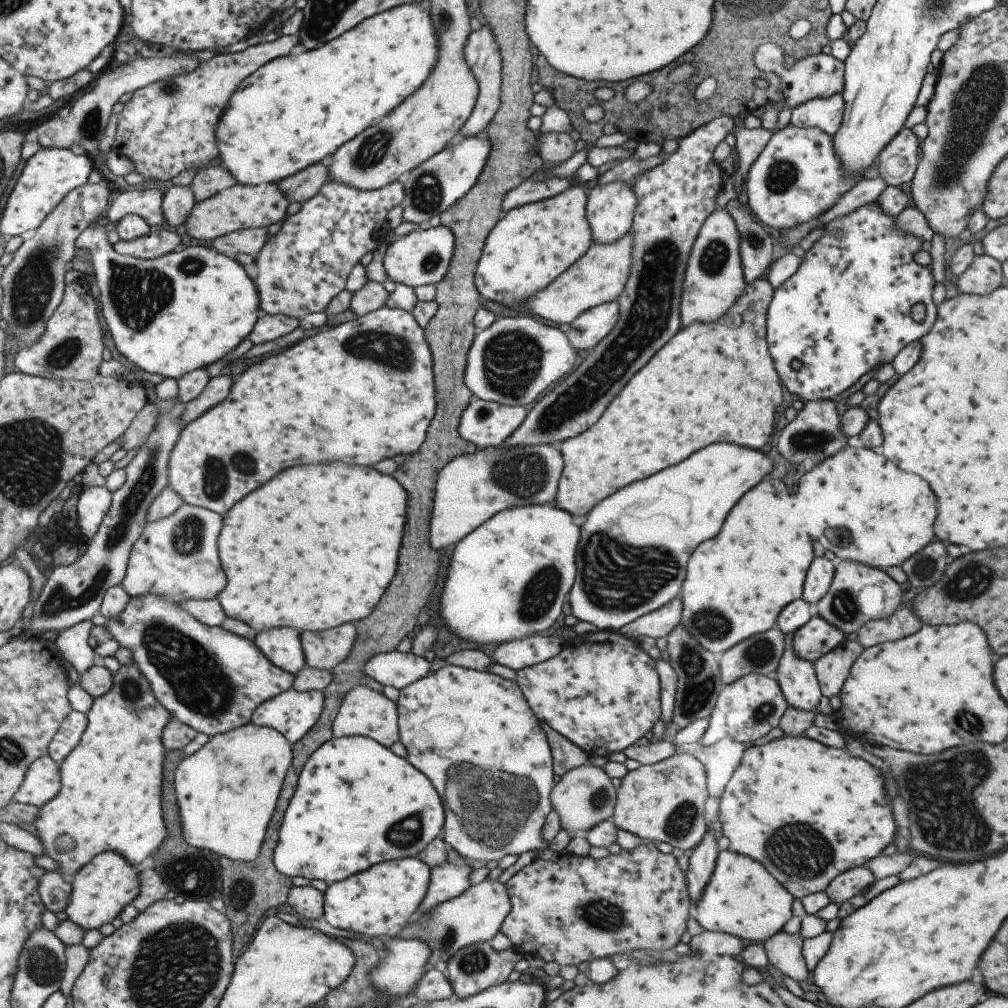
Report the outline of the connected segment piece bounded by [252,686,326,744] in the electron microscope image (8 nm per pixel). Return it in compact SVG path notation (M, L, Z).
M293 686L259 706L252 722L278 730L294 744L318 724L325 704L324 691L303 692Z

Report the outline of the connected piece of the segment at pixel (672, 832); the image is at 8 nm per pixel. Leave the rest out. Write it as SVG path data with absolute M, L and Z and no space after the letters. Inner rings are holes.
M673 753L669 758L650 765L640 765L632 771L627 771L616 790L615 804L611 820L617 829L621 829L643 841L654 843L665 842L673 848L693 849L706 832L705 812L710 798L708 796L705 771L703 765L695 756L688 753Z

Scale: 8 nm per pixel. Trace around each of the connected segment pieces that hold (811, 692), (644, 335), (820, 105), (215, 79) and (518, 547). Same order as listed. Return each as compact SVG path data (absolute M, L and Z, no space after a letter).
M793 633L783 635L783 652L779 659L777 668L773 672L773 678L778 682L780 691L785 697L788 706L799 710L813 711L818 705L820 688L812 663L796 656L792 647Z
M718 116L711 119L708 123L703 126L692 130L687 136L679 138L676 143L676 149L670 153L668 158L665 158L660 164L645 171L643 174L635 178L635 182L632 185L632 191L636 196L636 207L634 215L632 216L632 228L634 232L632 236L632 259L630 262L630 273L628 274L626 283L624 284L621 294L616 298L618 306L618 319L613 325L613 328L600 340L598 343L589 351L586 358L573 370L572 374L569 374L567 378L559 382L558 385L551 388L544 397L539 398L529 412L525 415L525 418L521 421L521 424L507 437L501 444L503 447L524 447L531 445L556 445L561 441L568 438L573 438L580 432L587 430L595 421L603 414L605 407L611 402L611 399L627 384L630 379L653 355L657 352L681 327L680 326L680 314L679 314L679 299L682 289L682 280L684 270L686 267L686 260L688 254L695 240L695 235L698 233L699 227L702 222L712 213L714 208L714 198L718 193L722 184L722 178L726 175L725 166L720 165L713 161L711 153L713 149L725 135L732 129L734 122L730 116Z
M840 94L826 99L811 99L791 109L789 124L794 127L815 127L831 136L841 122L843 107Z
M282 34L274 41L261 42L238 53L217 54L209 60L201 61L200 65L189 74L172 76L170 79L159 80L136 90L118 115L113 151L128 156L135 163L136 171L146 179L173 180L185 170L206 169L210 166L210 160L220 156L217 138L218 122L221 121L225 110L229 108L235 92L241 89L242 82L268 62L291 54L293 48L299 43L298 35Z
M551 503L544 505L523 505L516 506L510 509L503 509L496 512L491 518L488 518L483 524L474 528L469 534L466 534L462 539L456 542L453 548L451 561L447 570L444 586L441 591L439 604L439 614L443 616L445 625L455 636L461 636L465 640L477 642L477 644L501 644L507 641L514 641L543 632L547 630L564 610L565 600L567 600L569 589L576 575L575 551L578 548L580 537L580 528L571 522L571 515L559 507L551 506Z

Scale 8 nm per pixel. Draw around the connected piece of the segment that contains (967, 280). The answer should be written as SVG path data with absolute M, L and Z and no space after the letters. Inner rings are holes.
M985 253L975 255L971 264L957 277L957 292L984 295L1001 286L1001 263Z

